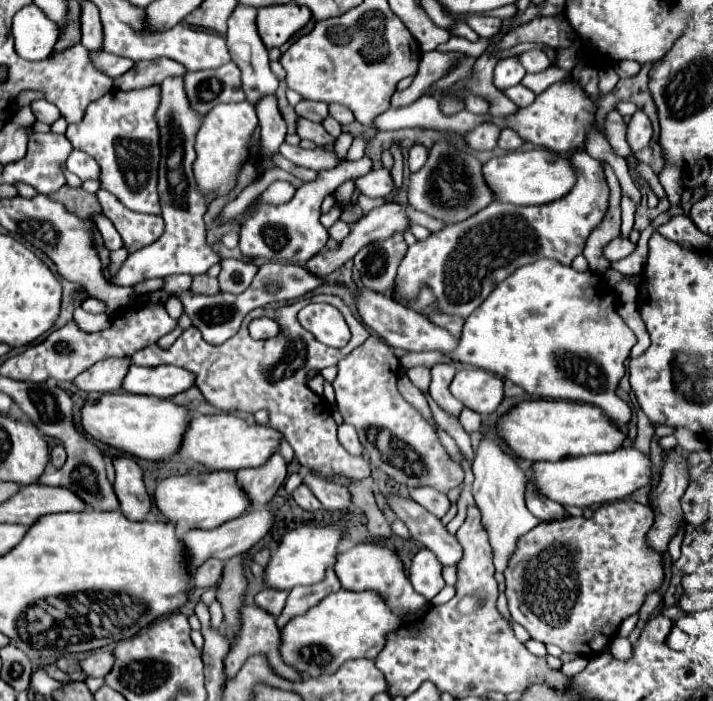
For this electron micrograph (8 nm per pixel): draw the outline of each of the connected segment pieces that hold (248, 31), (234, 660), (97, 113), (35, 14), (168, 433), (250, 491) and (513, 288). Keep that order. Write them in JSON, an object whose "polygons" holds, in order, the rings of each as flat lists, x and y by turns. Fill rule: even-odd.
{"polygons":[[[237,6,235,12,229,18,229,30,227,30,227,48,231,54,231,60,239,66,241,70,241,88,247,96,247,102,257,104,261,98,265,96,273,96,277,92,277,76,271,72,269,68,269,56,267,56,267,48,263,46,259,34,257,34,257,26,255,26,255,8,249,6]],[[245,606,245,608,241,610,241,626,239,626,239,632,235,634,235,638,233,638,233,642,231,642,231,648,229,648,229,652,227,652,225,660,223,660,227,680,235,678,235,674,241,670,241,666,243,666,243,662,245,662,247,658,251,658,251,656,255,656,255,654,261,654,261,656,267,658,267,662,269,662,269,666,273,668,275,674,279,674,279,676,285,678,285,680,299,682,299,680,301,680,299,672,295,672,295,670,291,670,291,668,285,666,285,662,279,658,277,646,279,646,279,628,277,628,275,618,271,618,271,614,267,614,265,610,259,610,257,606]],[[147,86,129,92,113,88,105,96,87,106,81,122,69,124,67,128,67,138,71,140,71,144,97,160,101,168,99,176,101,188,111,192,129,210,143,214,161,214,157,196,161,134,155,116,159,104,161,104,159,86]],[[35,4,25,6,13,18,15,50,25,60,45,60,51,56,59,38,59,26,49,20]],[[103,394,97,402,85,402,81,408,81,426,87,438,99,440,111,448,145,460,165,460,179,450,189,414,171,400,135,394]],[[279,452,271,454,271,458,263,466,243,468,237,472,237,480,253,506,267,504,275,496,279,486,285,482,285,478,287,460]],[[541,258,539,262,515,270,509,278,495,286,487,300,465,320,457,350,445,355,463,364,471,364,475,368,483,368,501,378,507,378,535,396,593,404,603,410,603,416,619,432,627,434,631,408,615,394,615,388,625,376,625,360,629,358,629,352,637,340,629,326,617,314,617,308,619,296,613,292,603,276,597,276,589,270,577,272,571,266]]]}

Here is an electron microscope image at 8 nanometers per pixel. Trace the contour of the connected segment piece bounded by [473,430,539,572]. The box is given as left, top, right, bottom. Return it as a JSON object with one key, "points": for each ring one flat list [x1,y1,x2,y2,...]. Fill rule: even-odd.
{"points":[[487,430,483,434,477,456,473,460,473,474,475,474,473,498,475,498,475,504,481,512,483,530,489,536,495,570,503,572,509,566,509,560,517,550,519,538,539,524,539,520,525,506,525,472,503,450,499,436,493,434,491,430]]}

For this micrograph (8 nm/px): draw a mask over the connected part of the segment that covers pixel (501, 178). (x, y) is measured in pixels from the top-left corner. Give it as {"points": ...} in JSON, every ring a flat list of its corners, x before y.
{"points":[[515,150,503,156,491,158,483,164,483,180,493,192,495,202,507,202,515,206,533,206,533,204,547,204,555,198,567,194,573,184,575,176,567,158,561,158,547,150]]}

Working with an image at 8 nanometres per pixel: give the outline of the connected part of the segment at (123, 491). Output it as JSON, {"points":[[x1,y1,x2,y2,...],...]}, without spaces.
{"points":[[119,456,113,458,115,464,115,494,119,498,121,510,129,520,149,520,151,514,151,498,147,494,143,472,135,464,135,460]]}

